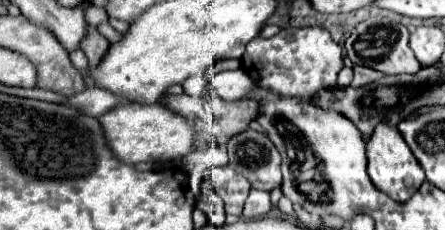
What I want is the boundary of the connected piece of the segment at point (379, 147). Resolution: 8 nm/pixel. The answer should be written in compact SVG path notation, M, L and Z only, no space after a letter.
M380 123L374 129L374 135L370 137L370 141L366 145L366 155L368 155L368 175L370 175L372 183L376 185L376 189L380 189L382 193L386 193L388 197L392 197L398 203L406 203L426 181L422 167L418 165L416 157L412 155L410 147L406 145L406 141L402 139L402 135L398 133L396 127Z

